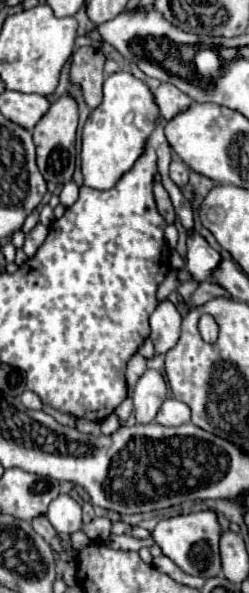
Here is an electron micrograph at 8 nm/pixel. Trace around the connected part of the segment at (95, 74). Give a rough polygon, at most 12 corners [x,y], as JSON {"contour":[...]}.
{"contour":[[77,48],[71,80],[81,86],[89,108],[103,98],[103,52]]}

